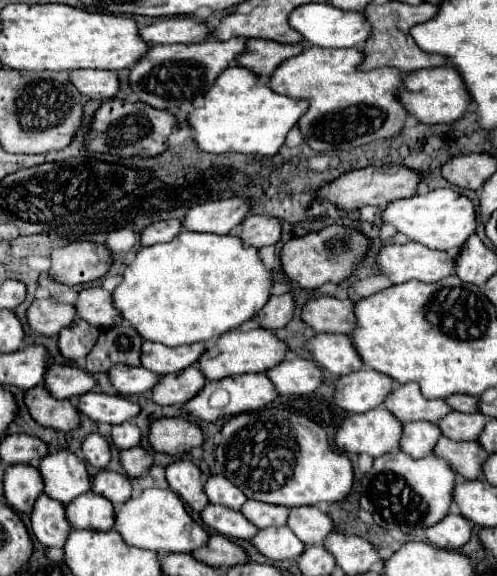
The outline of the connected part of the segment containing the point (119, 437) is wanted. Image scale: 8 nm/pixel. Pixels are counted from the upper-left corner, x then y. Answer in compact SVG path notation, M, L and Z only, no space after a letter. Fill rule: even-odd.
M126 421L126 423L114 425L110 437L118 449L130 449L130 447L136 447L140 443L140 429L136 423Z

